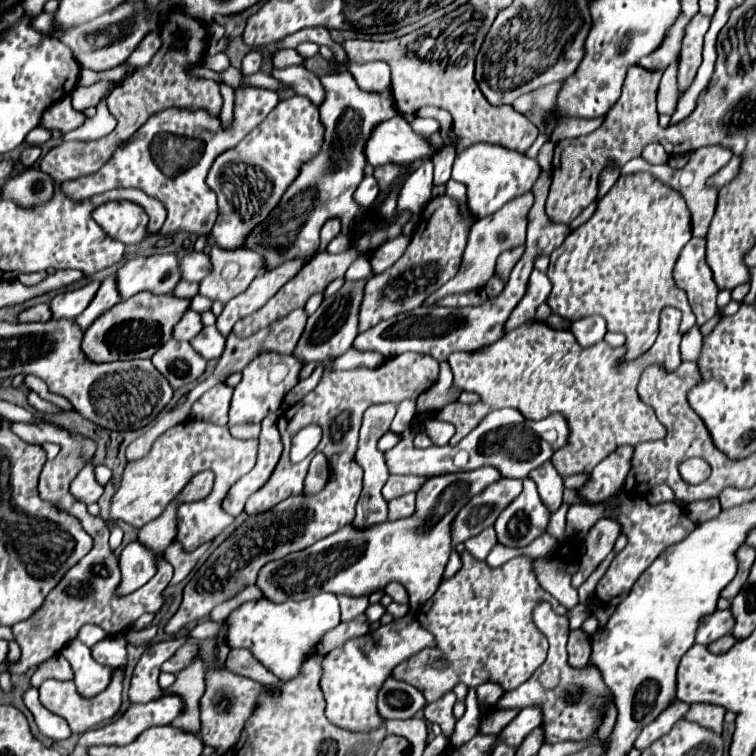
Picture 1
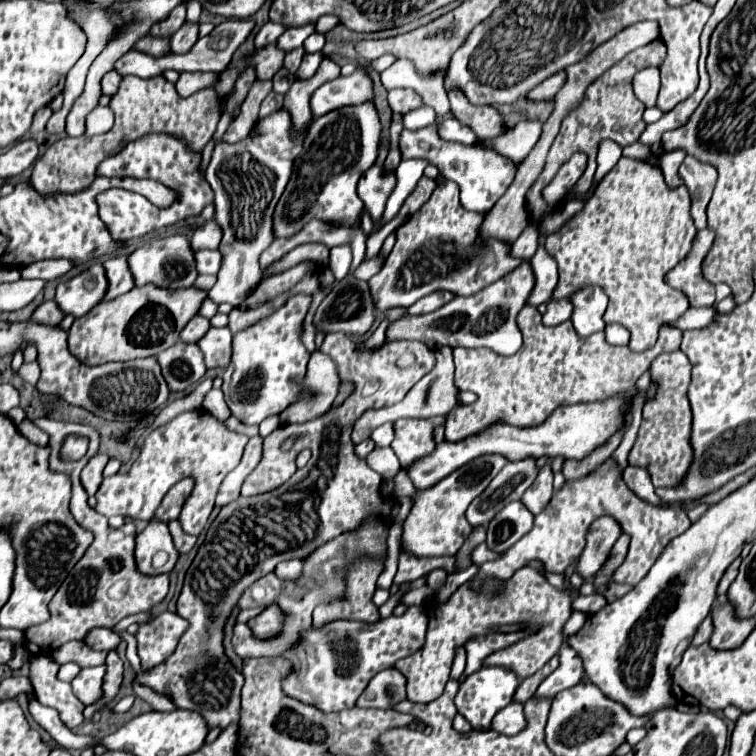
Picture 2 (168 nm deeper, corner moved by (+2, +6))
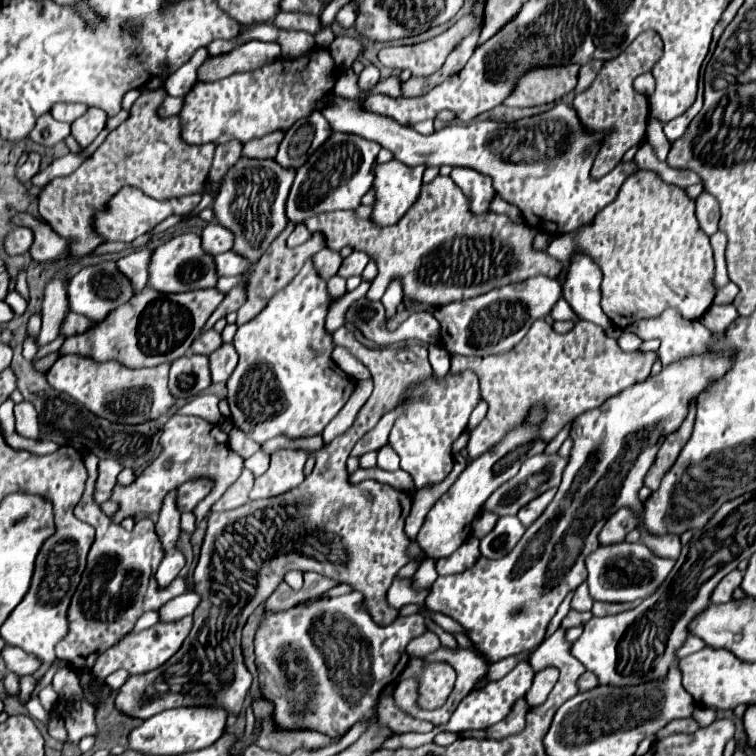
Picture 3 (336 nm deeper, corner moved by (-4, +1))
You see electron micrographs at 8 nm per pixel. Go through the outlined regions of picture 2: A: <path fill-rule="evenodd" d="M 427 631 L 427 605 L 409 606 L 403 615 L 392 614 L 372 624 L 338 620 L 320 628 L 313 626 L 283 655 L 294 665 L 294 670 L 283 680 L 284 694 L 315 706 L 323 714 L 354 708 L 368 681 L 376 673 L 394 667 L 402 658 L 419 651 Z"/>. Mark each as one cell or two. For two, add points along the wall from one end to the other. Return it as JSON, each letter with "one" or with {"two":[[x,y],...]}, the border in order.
{"A":"one"}

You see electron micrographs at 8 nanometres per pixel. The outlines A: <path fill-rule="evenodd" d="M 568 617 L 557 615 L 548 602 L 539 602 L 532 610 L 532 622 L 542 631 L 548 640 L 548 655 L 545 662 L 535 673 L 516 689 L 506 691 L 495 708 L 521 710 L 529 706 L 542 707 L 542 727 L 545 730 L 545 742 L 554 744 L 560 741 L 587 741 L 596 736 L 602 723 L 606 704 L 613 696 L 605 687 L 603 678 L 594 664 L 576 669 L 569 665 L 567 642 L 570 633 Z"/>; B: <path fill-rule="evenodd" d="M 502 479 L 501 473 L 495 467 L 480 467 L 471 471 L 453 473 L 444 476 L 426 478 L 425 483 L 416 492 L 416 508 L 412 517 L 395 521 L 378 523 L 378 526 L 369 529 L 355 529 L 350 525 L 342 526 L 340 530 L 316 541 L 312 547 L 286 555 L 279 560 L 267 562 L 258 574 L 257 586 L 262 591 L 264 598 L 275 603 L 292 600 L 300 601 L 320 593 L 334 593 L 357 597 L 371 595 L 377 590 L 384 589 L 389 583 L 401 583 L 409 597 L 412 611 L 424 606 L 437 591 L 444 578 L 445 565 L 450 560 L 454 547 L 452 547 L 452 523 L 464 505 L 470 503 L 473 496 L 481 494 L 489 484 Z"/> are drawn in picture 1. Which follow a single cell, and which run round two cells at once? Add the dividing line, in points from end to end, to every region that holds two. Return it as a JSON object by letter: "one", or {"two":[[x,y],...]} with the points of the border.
{"A":"one","B":"one"}

